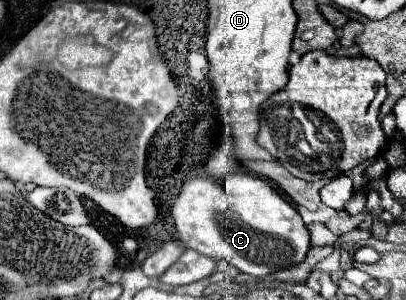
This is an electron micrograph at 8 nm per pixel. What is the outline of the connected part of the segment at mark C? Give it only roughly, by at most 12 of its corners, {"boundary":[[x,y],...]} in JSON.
{"boundary":[[251,173],[189,179],[185,247],[253,277],[297,265],[309,231]]}

